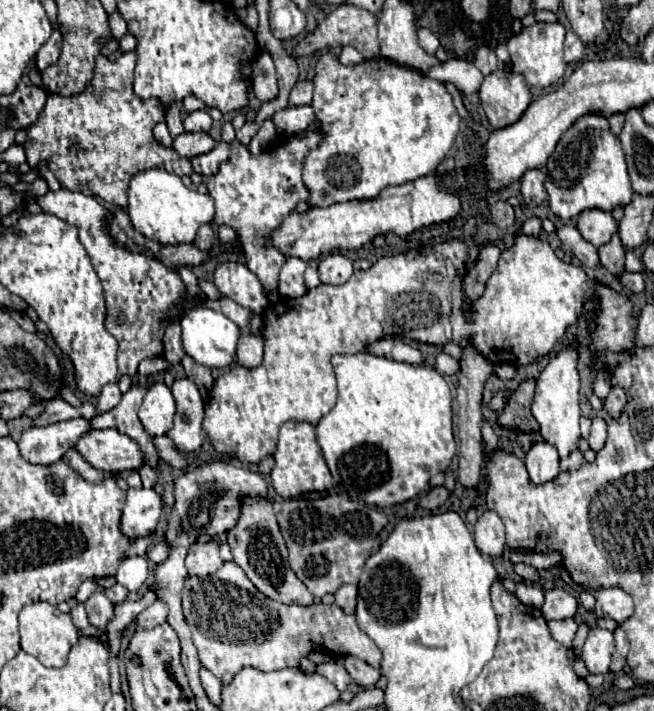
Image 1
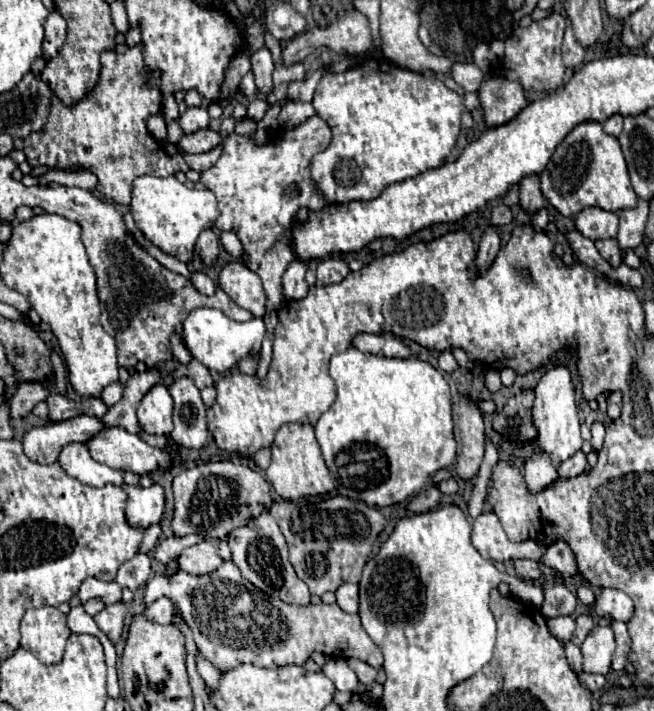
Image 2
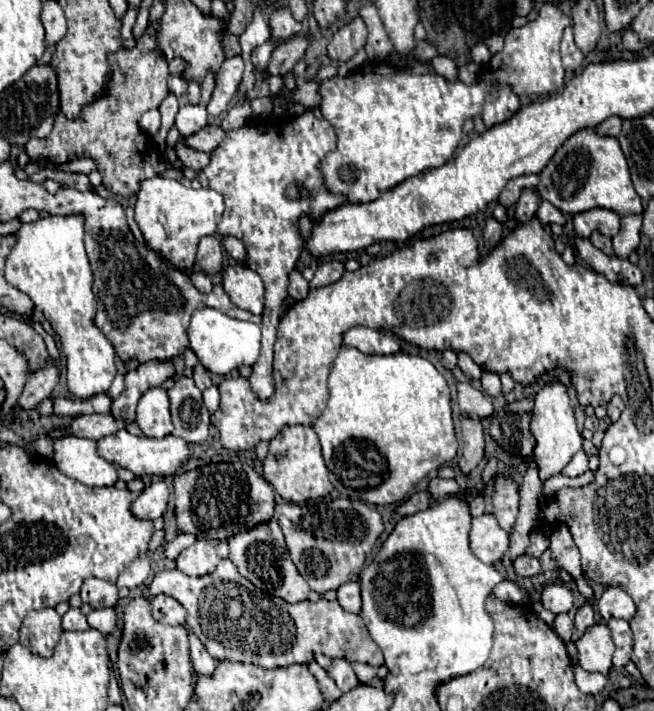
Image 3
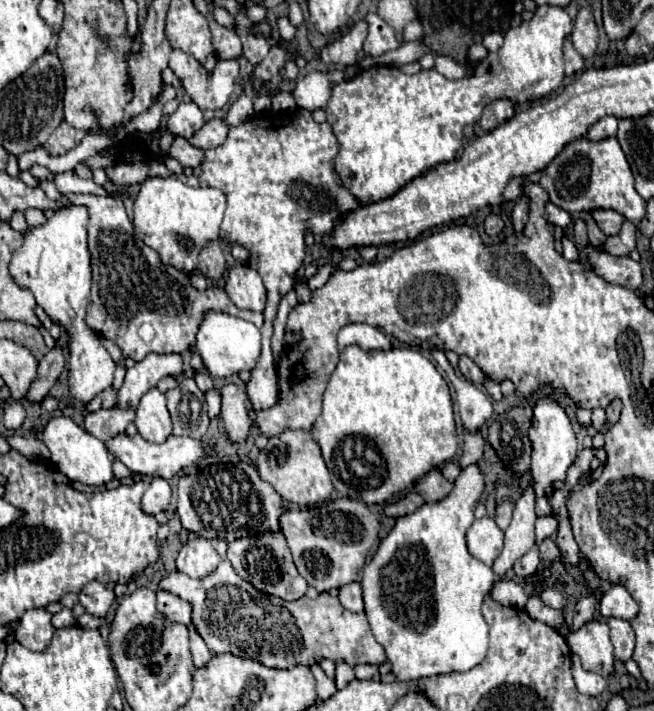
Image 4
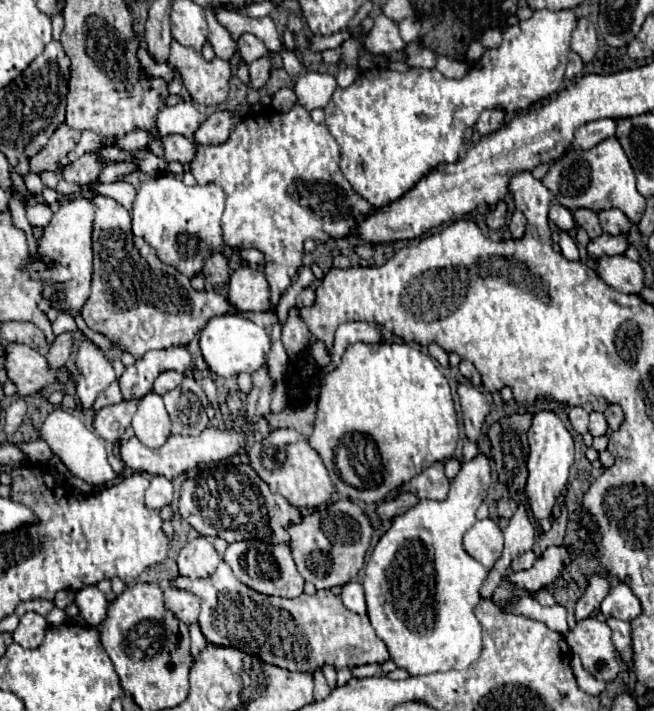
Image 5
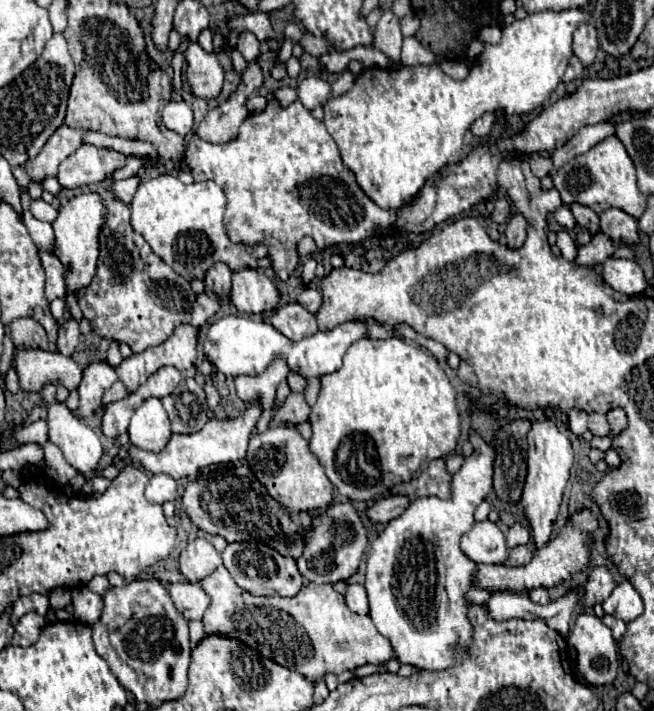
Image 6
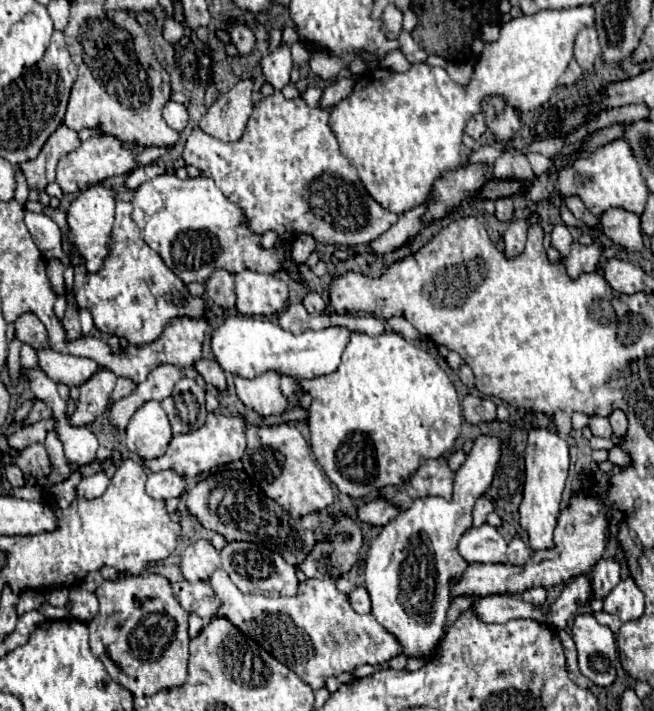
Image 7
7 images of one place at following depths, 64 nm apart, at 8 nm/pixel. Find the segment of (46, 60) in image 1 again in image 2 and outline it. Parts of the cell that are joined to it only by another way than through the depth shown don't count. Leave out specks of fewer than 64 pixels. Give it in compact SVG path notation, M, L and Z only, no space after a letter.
M52 8L46 16L44 28L46 28L46 36L44 36L42 50L44 50L44 58L48 60L58 54L60 46L66 40L66 20L60 16L60 12L56 8Z

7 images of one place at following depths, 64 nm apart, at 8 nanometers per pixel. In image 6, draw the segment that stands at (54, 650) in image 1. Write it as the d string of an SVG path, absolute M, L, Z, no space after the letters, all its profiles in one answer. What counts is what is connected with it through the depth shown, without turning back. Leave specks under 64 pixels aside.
M28 612L24 614L18 624L16 624L16 632L12 636L10 646L32 646L38 636L40 636L40 628L46 624L46 618L40 616L38 612Z

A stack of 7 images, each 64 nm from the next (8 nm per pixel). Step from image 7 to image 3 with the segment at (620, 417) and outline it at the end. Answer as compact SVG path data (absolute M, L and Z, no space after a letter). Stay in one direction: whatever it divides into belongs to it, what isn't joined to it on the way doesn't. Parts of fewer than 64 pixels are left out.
M614 396L614 398L608 402L608 418L610 418L612 422L616 422L616 420L620 418L622 410L624 410L624 402L622 402L622 398L620 398L620 396Z

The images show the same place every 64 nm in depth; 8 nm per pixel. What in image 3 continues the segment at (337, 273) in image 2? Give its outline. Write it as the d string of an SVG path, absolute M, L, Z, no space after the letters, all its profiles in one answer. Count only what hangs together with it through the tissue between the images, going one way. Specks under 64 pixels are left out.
M324 262L318 266L314 278L310 280L310 288L320 288L320 286L328 286L332 282L336 282L344 272L344 264L342 262Z

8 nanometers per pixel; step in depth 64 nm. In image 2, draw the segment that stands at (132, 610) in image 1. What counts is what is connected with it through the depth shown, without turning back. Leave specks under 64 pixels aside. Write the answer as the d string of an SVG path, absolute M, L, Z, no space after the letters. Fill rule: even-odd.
M232 560L208 576L190 576L182 570L172 576L154 576L146 584L146 604L168 596L182 612L184 622L194 632L198 650L220 670L236 668L250 662L262 668L280 668L286 664L304 664L312 652L326 656L356 658L376 670L382 666L382 652L370 640L360 624L358 614L346 614L338 604L306 604L292 606L278 598L258 596L258 588L240 576ZM116 602L112 606L104 606L94 616L94 622L108 636L108 640L112 640L112 644L116 644L122 634L122 628L124 628L124 616L126 616L124 602Z

